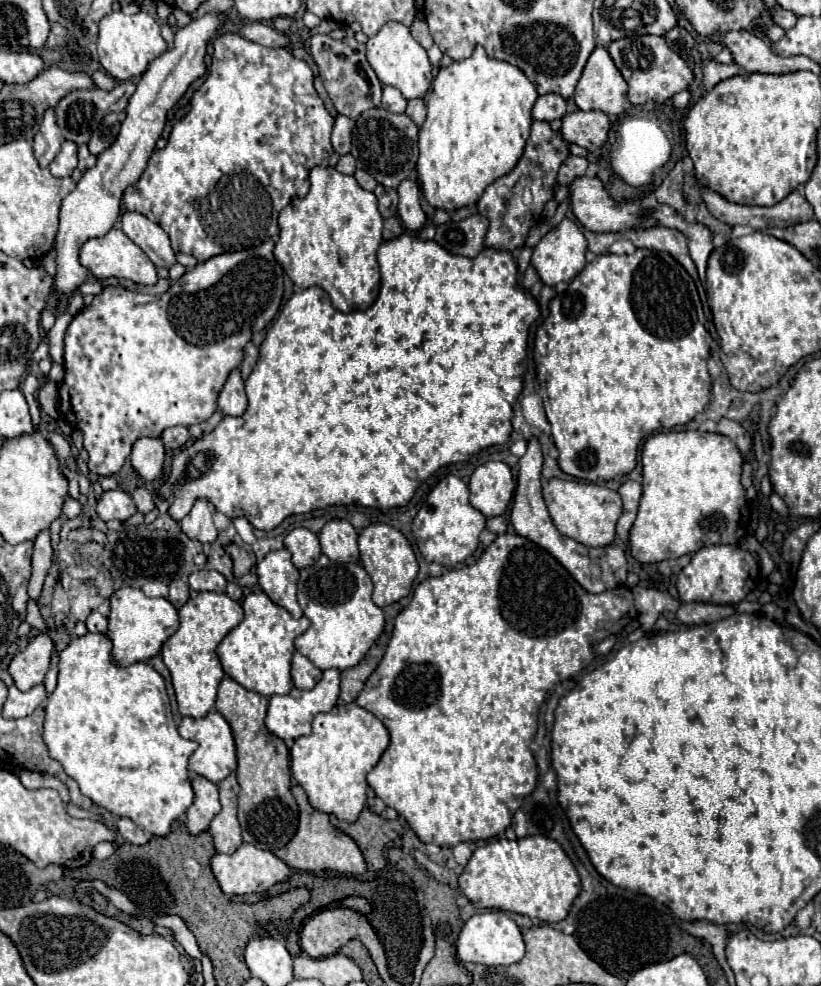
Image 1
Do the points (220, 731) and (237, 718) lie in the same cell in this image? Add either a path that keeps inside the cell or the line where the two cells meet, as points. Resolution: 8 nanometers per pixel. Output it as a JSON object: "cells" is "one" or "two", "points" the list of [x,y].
{"cells":"two","points":[[215,711],[218,711],[224,717],[224,720],[228,722],[230,728],[232,729],[232,736],[234,737],[237,756],[237,768],[235,773]]}

